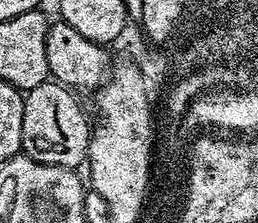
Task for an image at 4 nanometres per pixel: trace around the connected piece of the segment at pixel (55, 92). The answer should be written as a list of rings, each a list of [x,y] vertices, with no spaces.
[[[55,81],[38,85],[24,95],[20,142],[23,154],[39,163],[73,169],[79,168],[79,163],[81,166],[87,160],[90,122],[75,98],[79,99],[69,88]]]

